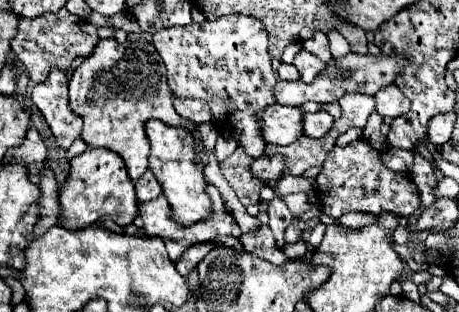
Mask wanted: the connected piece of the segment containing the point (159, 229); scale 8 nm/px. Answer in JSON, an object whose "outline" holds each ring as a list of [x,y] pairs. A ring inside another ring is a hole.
{"outline":[[[163,194],[155,200],[143,202],[139,206],[139,216],[143,218],[145,236],[159,236],[169,252],[169,258],[177,262],[189,246],[203,242],[203,222],[195,222],[191,226],[181,226],[171,218],[171,204]]]}

